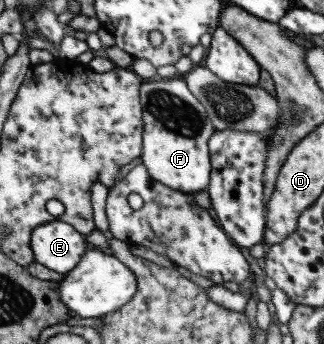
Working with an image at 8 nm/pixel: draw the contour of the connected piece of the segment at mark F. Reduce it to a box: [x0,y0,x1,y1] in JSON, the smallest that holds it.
[139,77,215,194]

